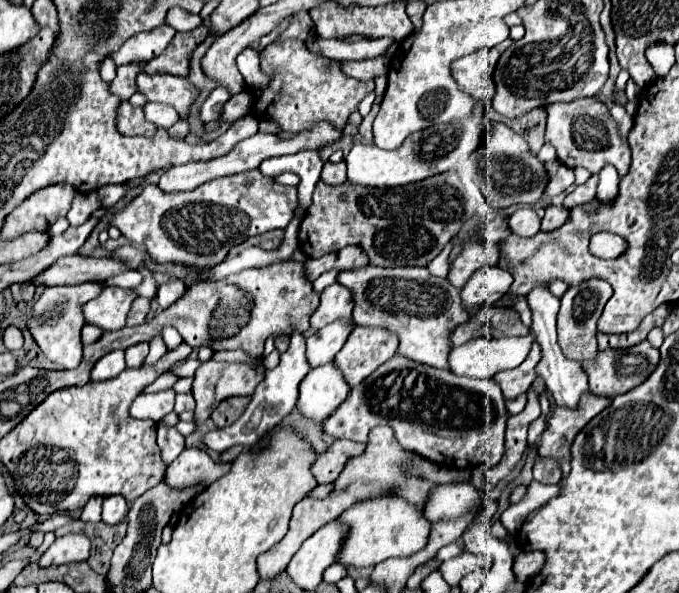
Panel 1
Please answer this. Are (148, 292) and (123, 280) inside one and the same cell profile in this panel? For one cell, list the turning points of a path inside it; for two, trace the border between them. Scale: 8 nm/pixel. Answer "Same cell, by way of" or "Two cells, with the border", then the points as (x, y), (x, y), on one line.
Two cells, with the border (133, 290), (137, 286), (140, 286), (144, 280), (144, 276), (140, 275), (140, 272), (138, 272), (138, 270)

